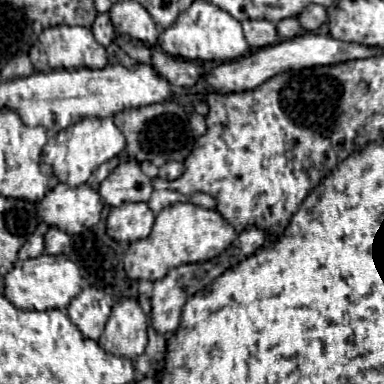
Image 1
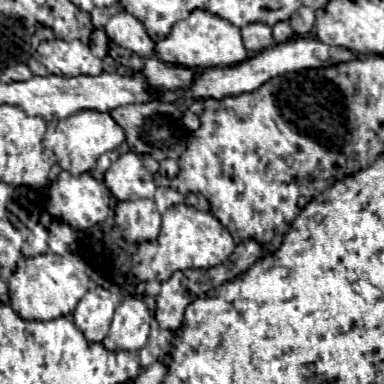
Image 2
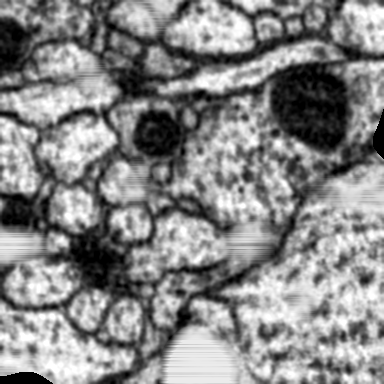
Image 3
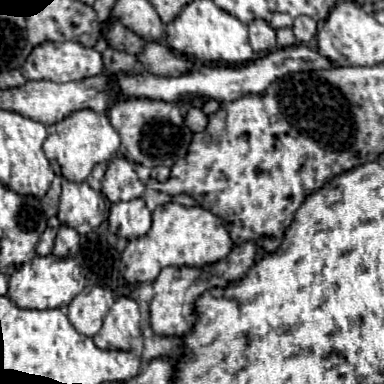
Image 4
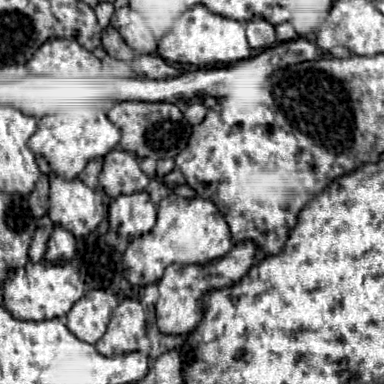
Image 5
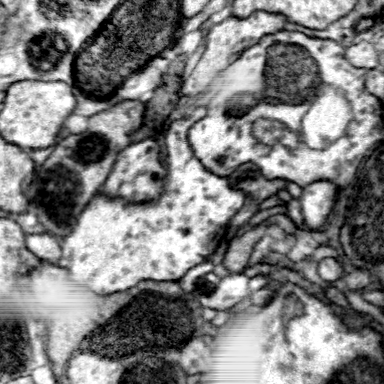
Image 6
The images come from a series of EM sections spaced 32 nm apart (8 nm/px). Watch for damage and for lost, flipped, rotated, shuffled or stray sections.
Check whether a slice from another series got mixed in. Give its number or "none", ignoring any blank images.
6

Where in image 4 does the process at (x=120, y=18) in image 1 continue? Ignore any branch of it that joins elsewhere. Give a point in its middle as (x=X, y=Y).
(x=137, y=14)

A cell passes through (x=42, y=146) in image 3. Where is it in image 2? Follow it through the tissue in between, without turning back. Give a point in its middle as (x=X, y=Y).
(x=85, y=137)

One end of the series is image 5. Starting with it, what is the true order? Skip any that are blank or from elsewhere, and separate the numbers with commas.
5, 4, 3, 2, 1

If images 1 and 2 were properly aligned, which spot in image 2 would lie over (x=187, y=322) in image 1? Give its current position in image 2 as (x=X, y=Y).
(x=188, y=321)

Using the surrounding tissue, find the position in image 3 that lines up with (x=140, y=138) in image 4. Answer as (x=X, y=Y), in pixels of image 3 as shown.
(x=139, y=135)

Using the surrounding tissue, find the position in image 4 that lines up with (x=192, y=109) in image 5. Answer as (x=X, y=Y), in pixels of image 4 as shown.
(x=194, y=114)

